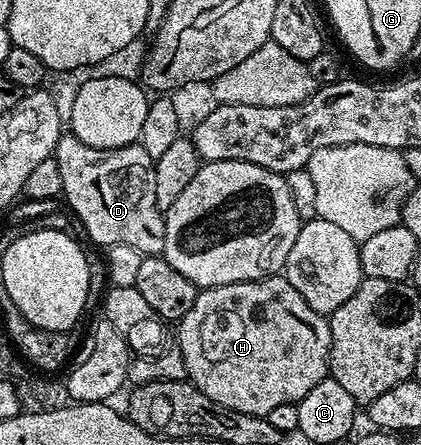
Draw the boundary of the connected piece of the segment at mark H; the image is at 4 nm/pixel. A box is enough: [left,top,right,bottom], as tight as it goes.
[178,275,330,416]

